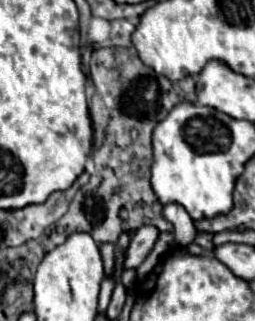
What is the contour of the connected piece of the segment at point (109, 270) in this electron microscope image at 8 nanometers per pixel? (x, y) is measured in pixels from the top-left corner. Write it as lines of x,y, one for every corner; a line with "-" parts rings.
101,244
101,258
105,266
105,276
111,276
115,272
115,246
113,244

